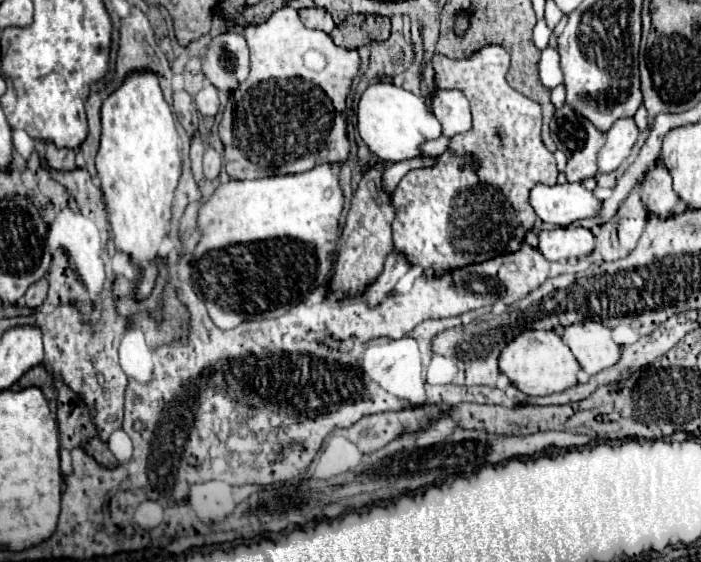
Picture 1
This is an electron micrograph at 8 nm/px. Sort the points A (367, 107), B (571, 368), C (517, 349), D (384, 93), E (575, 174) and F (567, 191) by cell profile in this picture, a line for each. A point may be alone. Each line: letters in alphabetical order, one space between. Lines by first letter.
A D
B C
E
F

